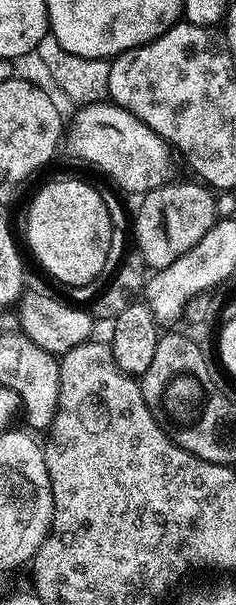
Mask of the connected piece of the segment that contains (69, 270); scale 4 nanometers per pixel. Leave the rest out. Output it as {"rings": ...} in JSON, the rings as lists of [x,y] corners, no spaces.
{"rings":[[[58,179],[55,183],[46,183],[34,195],[30,203],[30,212],[26,215],[26,239],[34,243],[30,247],[38,263],[50,275],[58,275],[67,288],[79,287],[102,274],[104,261],[108,261],[108,249],[112,249],[112,217],[104,206],[98,187],[85,183],[82,179]]]}

